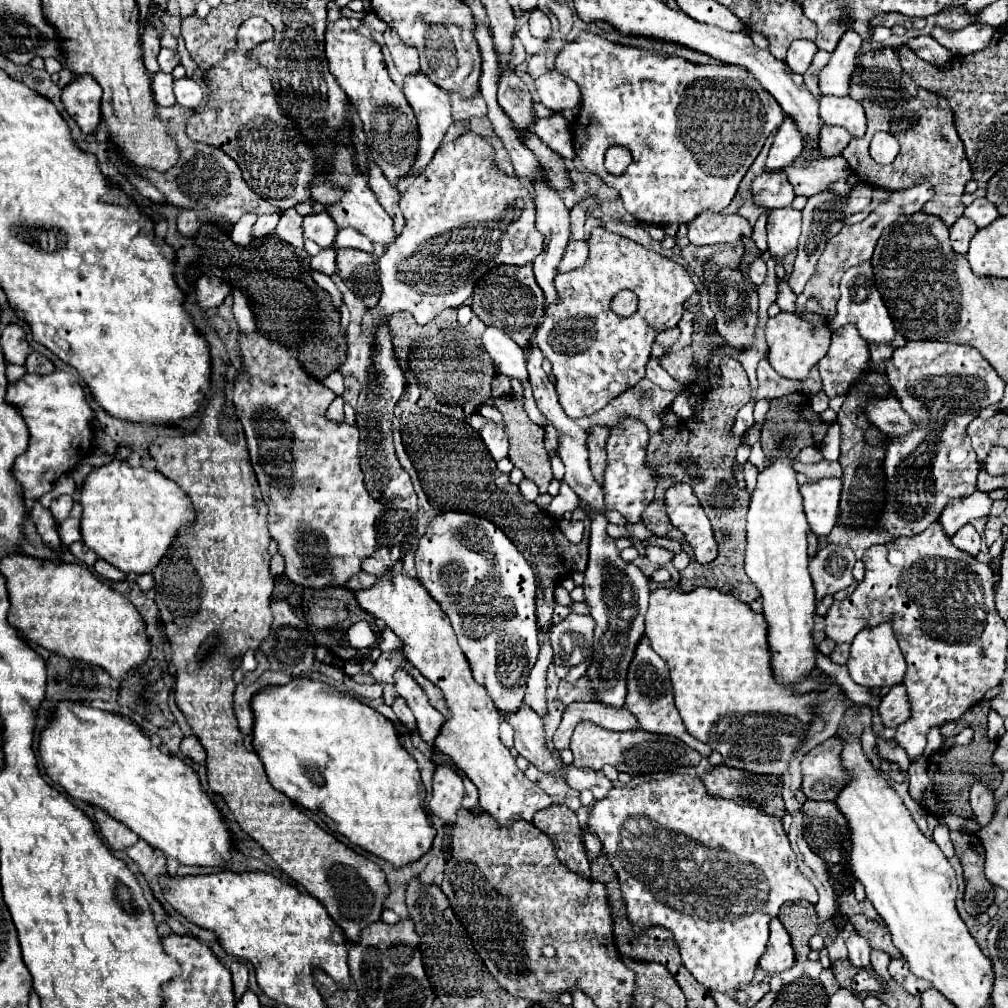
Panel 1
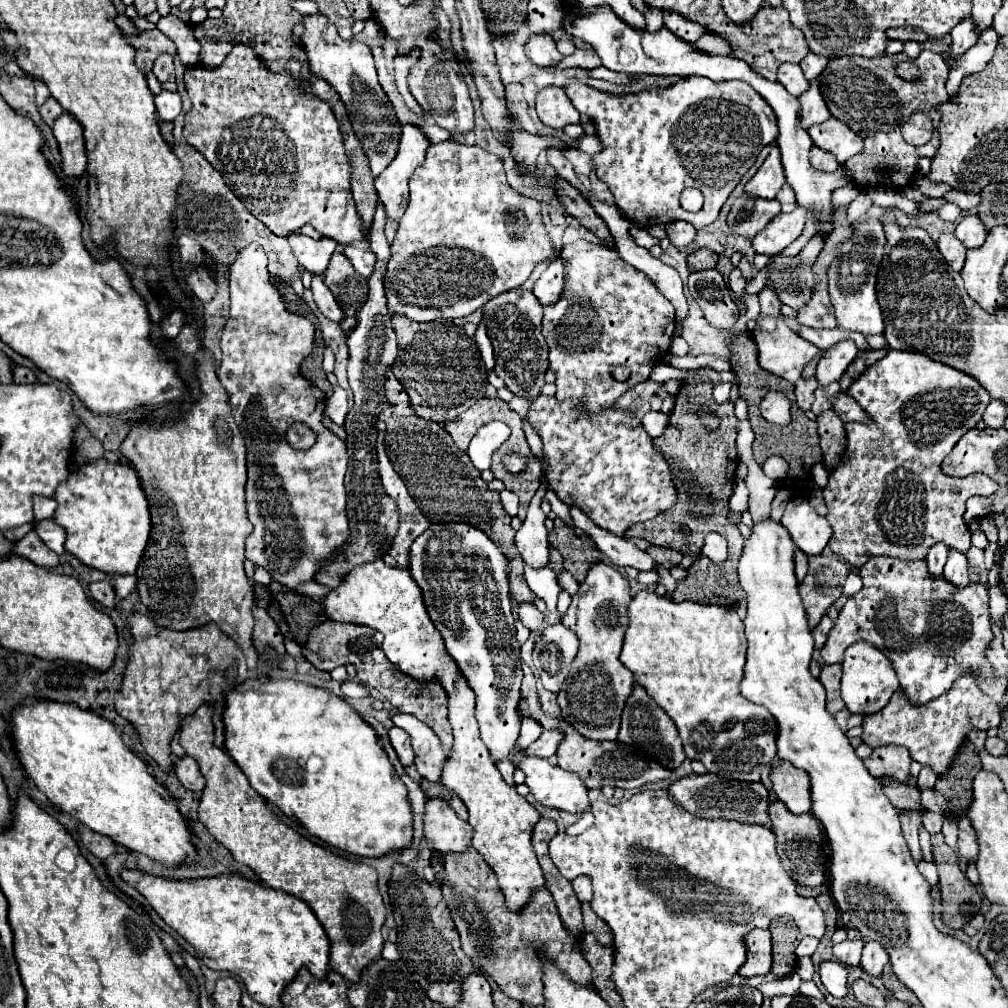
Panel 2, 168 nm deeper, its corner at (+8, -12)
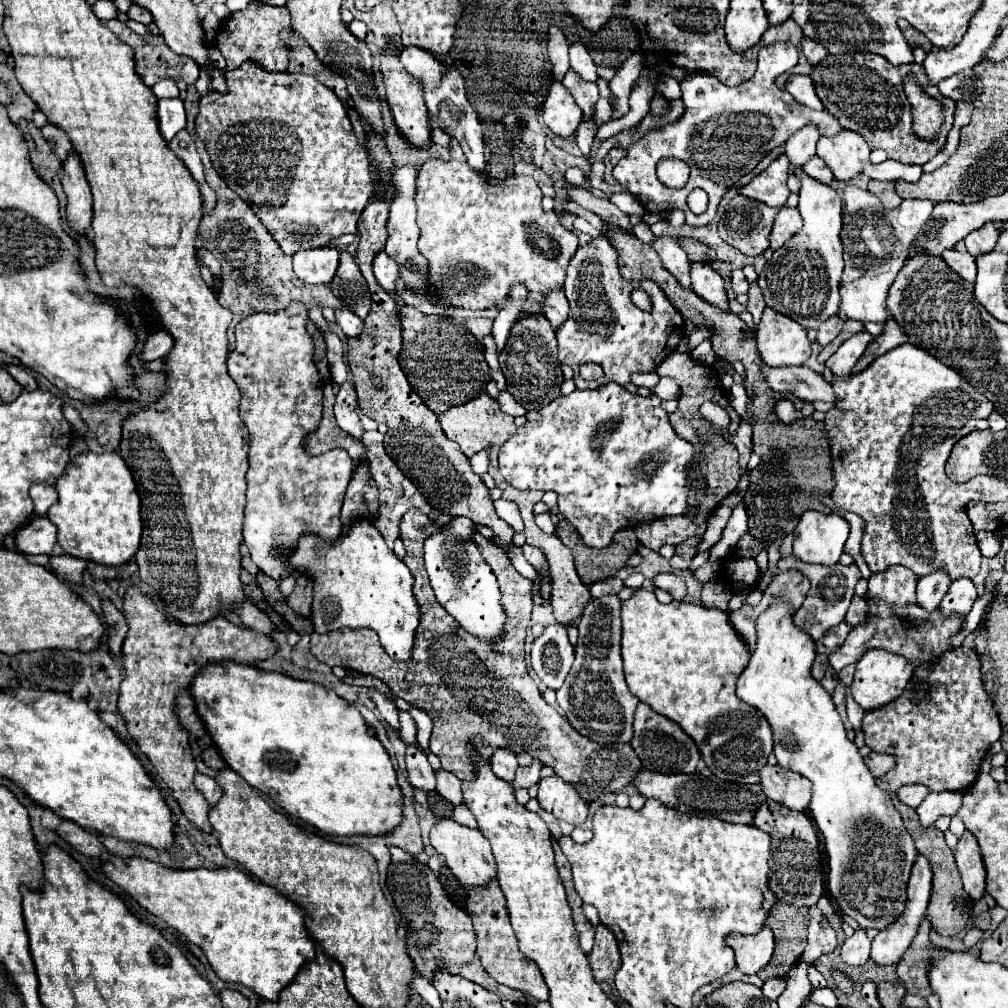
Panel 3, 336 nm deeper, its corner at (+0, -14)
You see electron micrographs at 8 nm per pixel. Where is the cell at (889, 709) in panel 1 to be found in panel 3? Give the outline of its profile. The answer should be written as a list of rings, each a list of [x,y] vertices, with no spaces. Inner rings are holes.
[[[959,646],[943,654],[943,658],[939,660],[941,662],[933,670],[919,670],[909,680],[909,686],[905,686],[897,702],[883,706],[881,710],[873,710],[863,718],[865,744],[873,752],[887,752],[897,756],[897,764],[893,770],[889,770],[889,776],[881,776],[877,780],[877,784],[889,794],[897,794],[899,788],[917,782],[929,786],[933,792],[963,790],[975,782],[981,758],[985,758],[991,744],[1001,738],[1001,720],[997,710],[993,708],[989,694],[985,692],[981,676],[981,660],[977,652],[973,648]]]

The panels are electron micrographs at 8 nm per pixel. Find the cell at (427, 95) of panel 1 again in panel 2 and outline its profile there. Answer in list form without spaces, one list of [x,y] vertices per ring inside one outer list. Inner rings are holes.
[[[403,126],[399,150],[393,162],[375,178],[375,188],[379,200],[385,208],[387,220],[399,222],[409,204],[409,178],[423,164],[425,152],[429,148],[427,138],[417,126]]]

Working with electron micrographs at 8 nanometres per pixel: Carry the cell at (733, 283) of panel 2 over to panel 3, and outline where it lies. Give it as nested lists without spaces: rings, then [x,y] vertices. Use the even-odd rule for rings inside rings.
[[[733,270],[731,286],[733,286],[733,292],[735,292],[735,294],[745,294],[745,292],[747,292],[749,282],[747,282],[747,278],[745,278],[745,274],[743,274],[741,270]]]

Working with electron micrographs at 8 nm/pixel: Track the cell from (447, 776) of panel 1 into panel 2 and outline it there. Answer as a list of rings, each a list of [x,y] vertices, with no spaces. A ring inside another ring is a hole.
[[[429,800],[425,806],[425,840],[441,854],[467,852],[473,838],[473,828],[463,822],[445,800]]]

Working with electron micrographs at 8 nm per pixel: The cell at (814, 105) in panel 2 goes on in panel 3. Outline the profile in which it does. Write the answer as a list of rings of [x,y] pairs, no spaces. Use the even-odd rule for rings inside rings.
[[[803,126],[785,142],[785,154],[793,166],[801,166],[815,156],[815,144],[821,132],[817,126]]]

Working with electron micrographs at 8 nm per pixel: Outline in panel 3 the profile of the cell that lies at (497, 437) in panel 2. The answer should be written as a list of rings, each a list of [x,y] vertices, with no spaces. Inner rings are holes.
[[[491,446],[485,448],[485,450],[481,450],[481,452],[477,452],[475,456],[469,458],[469,462],[473,464],[473,470],[475,470],[479,476],[487,474],[487,470],[489,470],[489,450],[491,450]]]

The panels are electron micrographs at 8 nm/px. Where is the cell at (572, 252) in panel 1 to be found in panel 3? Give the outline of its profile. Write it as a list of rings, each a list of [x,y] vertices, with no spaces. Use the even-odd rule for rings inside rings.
[[[549,290],[545,296],[545,318],[553,324],[553,328],[561,326],[569,316],[569,302],[565,298],[565,290]]]

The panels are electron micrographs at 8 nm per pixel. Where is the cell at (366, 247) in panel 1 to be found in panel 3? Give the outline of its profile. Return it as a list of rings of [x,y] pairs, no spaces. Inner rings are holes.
[[[381,250],[375,260],[373,260],[373,274],[377,278],[377,282],[381,284],[381,288],[385,288],[387,292],[395,290],[395,280],[397,280],[397,262],[393,262],[393,258],[389,258],[385,254],[385,250]]]

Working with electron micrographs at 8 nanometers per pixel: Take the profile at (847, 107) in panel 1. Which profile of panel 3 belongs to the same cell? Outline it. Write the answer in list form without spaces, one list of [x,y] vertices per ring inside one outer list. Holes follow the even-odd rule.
[[[841,130],[831,138],[823,136],[817,142],[817,156],[823,158],[833,170],[833,176],[843,182],[859,176],[871,164],[869,152],[865,138],[851,130]]]

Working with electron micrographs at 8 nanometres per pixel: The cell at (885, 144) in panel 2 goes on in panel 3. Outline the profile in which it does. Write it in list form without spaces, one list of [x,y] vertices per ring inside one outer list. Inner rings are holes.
[[[865,52],[839,54],[839,56],[829,54],[823,62],[815,66],[815,70],[811,72],[811,78],[825,110],[829,110],[841,122],[841,128],[859,132],[867,140],[871,150],[883,148],[891,160],[897,160],[903,164],[923,164],[923,160],[931,160],[947,140],[947,134],[953,124],[955,102],[947,100],[937,86],[929,83],[925,76],[925,68],[921,64],[891,66],[885,58],[877,54],[865,54]],[[909,72],[917,74],[917,80],[924,92],[940,100],[943,107],[947,107],[947,120],[935,142],[919,142],[911,130],[910,124],[913,125],[911,108],[905,96],[901,94],[901,76]]]

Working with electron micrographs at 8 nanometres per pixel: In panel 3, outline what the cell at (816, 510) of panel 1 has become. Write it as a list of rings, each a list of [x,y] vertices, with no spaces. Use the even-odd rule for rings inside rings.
[[[807,510],[801,514],[795,528],[793,552],[809,564],[833,566],[843,554],[843,546],[849,538],[851,526],[837,514],[821,514]]]

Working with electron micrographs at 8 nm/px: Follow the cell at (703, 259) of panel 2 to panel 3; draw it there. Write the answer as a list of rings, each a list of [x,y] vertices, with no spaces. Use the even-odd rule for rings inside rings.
[[[681,238],[681,246],[685,248],[691,262],[711,262],[711,260],[715,260],[713,250],[709,246],[705,246],[703,242],[699,242],[699,240]]]

